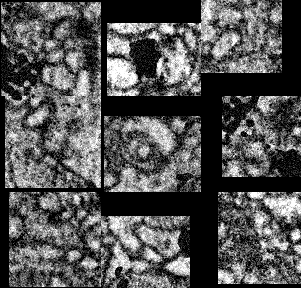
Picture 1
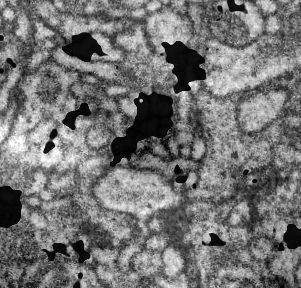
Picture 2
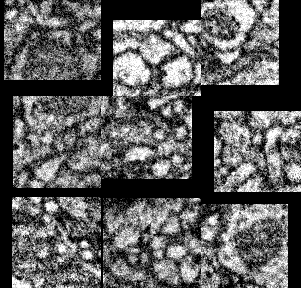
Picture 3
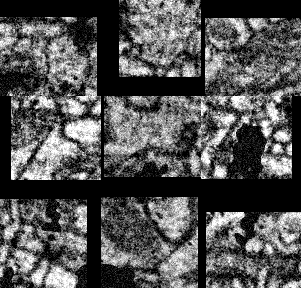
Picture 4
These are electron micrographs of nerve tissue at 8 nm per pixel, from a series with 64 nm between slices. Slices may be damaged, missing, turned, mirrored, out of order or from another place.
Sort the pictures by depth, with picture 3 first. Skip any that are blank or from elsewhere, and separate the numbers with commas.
3, 1, 2, 4

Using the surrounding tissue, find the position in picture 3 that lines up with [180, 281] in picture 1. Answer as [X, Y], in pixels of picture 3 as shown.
[94, 48]

